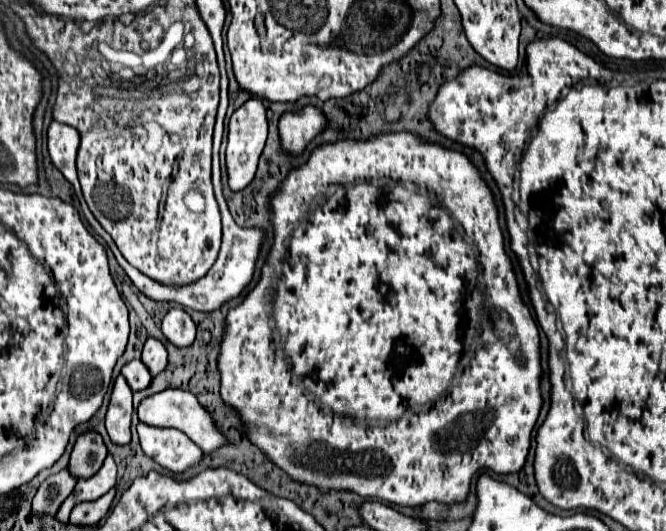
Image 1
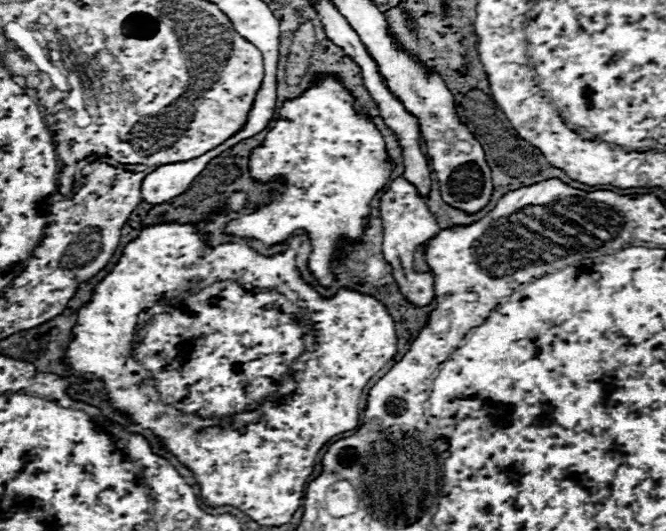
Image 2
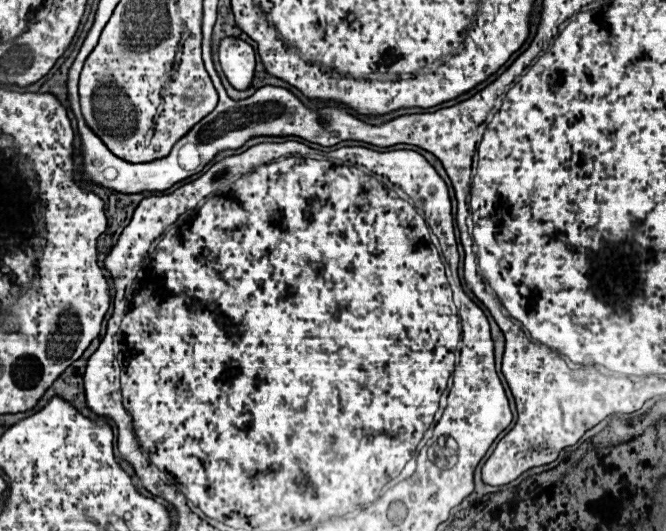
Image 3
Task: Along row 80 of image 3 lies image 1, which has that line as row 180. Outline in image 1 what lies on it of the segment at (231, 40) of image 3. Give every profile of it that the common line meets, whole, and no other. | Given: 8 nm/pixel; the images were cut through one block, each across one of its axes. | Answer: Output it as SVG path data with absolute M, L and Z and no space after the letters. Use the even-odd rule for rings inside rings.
M250 98L246 100L230 118L228 124L228 148L226 148L226 164L228 164L228 176L230 176L230 188L232 190L242 190L246 188L258 166L258 158L264 150L268 136L268 120L266 120L266 110L260 102L260 98Z

